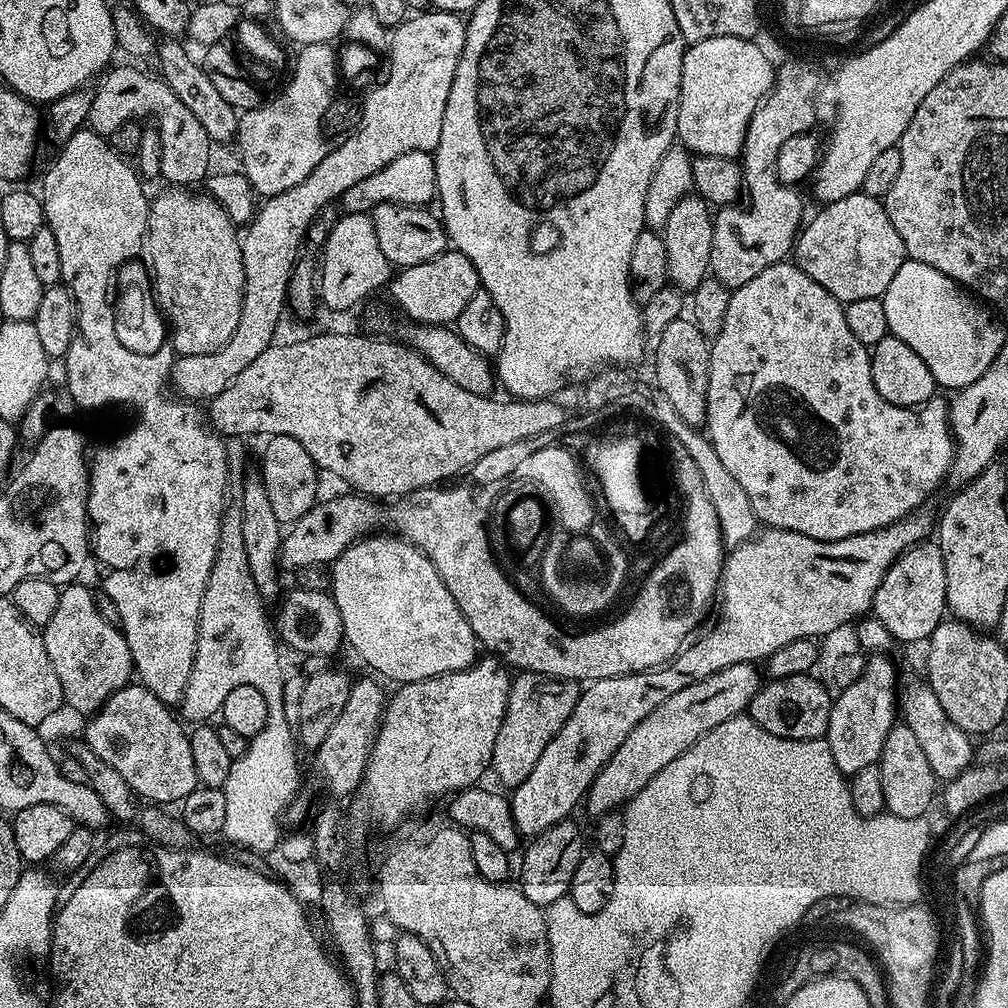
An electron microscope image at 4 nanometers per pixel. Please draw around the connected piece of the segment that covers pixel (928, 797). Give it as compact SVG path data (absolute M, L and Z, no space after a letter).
M897 723L886 734L886 742L882 746L882 754L878 761L882 774L882 794L885 809L897 820L918 818L927 813L932 799L938 796L938 779L926 762L925 751L917 741L916 735L906 723Z

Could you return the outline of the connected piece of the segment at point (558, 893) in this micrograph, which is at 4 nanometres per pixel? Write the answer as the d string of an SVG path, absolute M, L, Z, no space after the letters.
M569 818L550 826L542 834L531 837L523 849L524 857L518 860L518 887L530 902L545 909L550 902L558 902L558 898L568 895L570 882L574 878L574 870L578 870L578 862L582 862L586 851L586 832Z

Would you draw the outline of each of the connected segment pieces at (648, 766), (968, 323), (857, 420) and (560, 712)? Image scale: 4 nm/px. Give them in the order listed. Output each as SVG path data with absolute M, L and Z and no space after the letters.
M735 664L726 666L690 686L682 686L678 694L670 694L666 702L654 706L630 734L626 734L626 742L614 750L614 754L604 763L604 768L594 778L594 782L586 793L586 805L592 818L600 817L603 812L611 812L627 805L633 796L658 774L674 758L678 758L698 738L710 734L714 726L722 726L735 716L743 716L747 713L754 694L759 690L762 680L756 677L756 664Z
M905 259L882 299L889 333L906 342L926 362L941 389L959 390L982 378L1006 342L1003 330L979 308L981 305L959 284L946 278L942 270L934 270L926 262Z
M781 262L762 270L758 278L750 278L750 282L732 292L730 306L726 310L726 322L722 322L722 330L710 344L706 435L714 450L718 450L718 458L722 458L726 470L730 470L730 474L738 478L742 490L746 490L746 498L750 498L750 506L761 525L806 534L806 538L834 542L904 520L923 509L920 507L931 498L932 491L946 480L952 467L954 441L948 421L949 401L943 400L942 396L937 394L918 408L903 408L886 402L886 398L878 394L878 386L874 386L869 345L858 342L858 338L854 338L850 331L850 326L846 326L844 305L829 292L822 290L822 286L818 286L818 282L814 282L814 278L796 267L795 263Z
M521 671L513 679L506 714L502 726L498 726L498 738L494 738L490 765L491 771L496 771L497 778L505 784L505 789L514 789L530 778L530 770L534 770L538 758L542 758L542 750L550 746L558 730L562 730L570 718L581 691L581 685L575 680L559 680L557 676L543 676L537 672Z

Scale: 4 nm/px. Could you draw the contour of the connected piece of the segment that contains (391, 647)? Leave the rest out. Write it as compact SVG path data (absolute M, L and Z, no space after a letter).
M373 534L371 536L365 536L363 540L358 540L355 544L347 548L331 565L330 571L332 571L332 587L330 587L330 593L334 602L337 603L338 611L342 618L344 640L346 641L347 647L352 647L374 671L381 672L381 674L376 674L383 677L385 681L396 680L395 683L397 685L409 684L410 682L418 682L419 680L425 680L438 674L466 670L471 664L476 663L478 659L478 653L476 653L478 641L474 630L470 630L470 622L466 622L466 618L462 614L458 602L454 602L450 590L446 590L442 578L438 578L438 570L434 570L430 558L426 558L424 552L419 552L416 547L413 546L410 541L405 540L403 536L397 536L395 534Z

